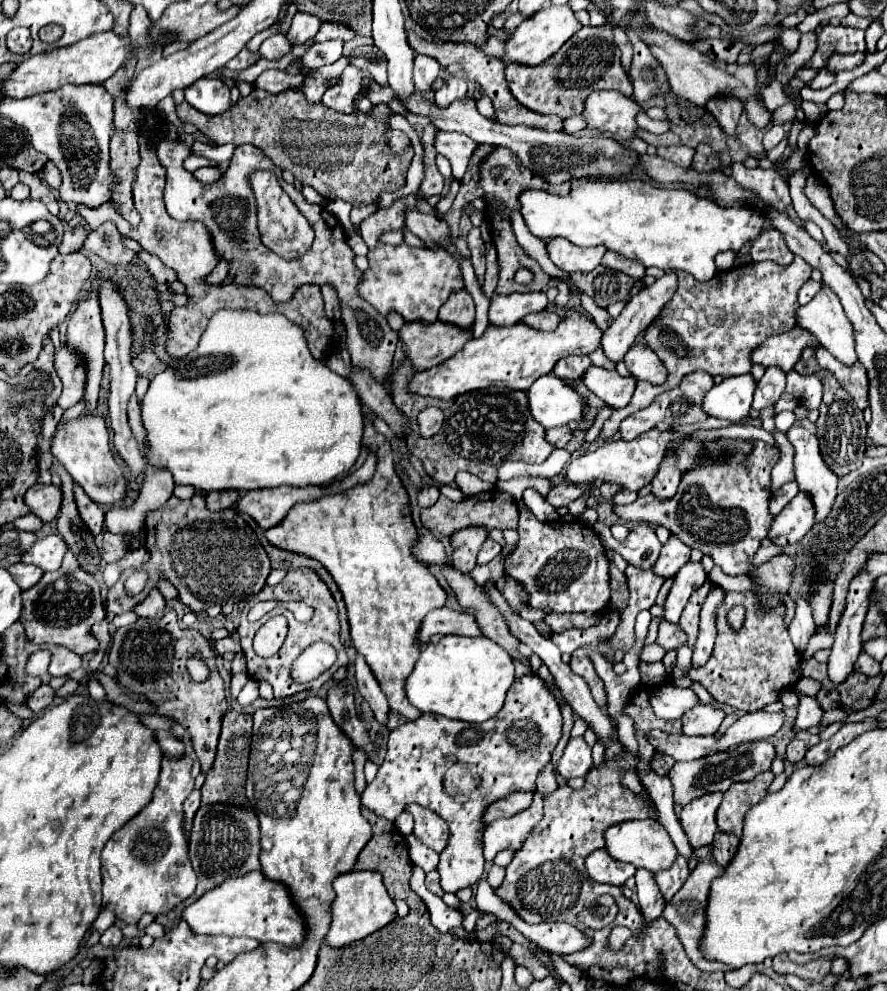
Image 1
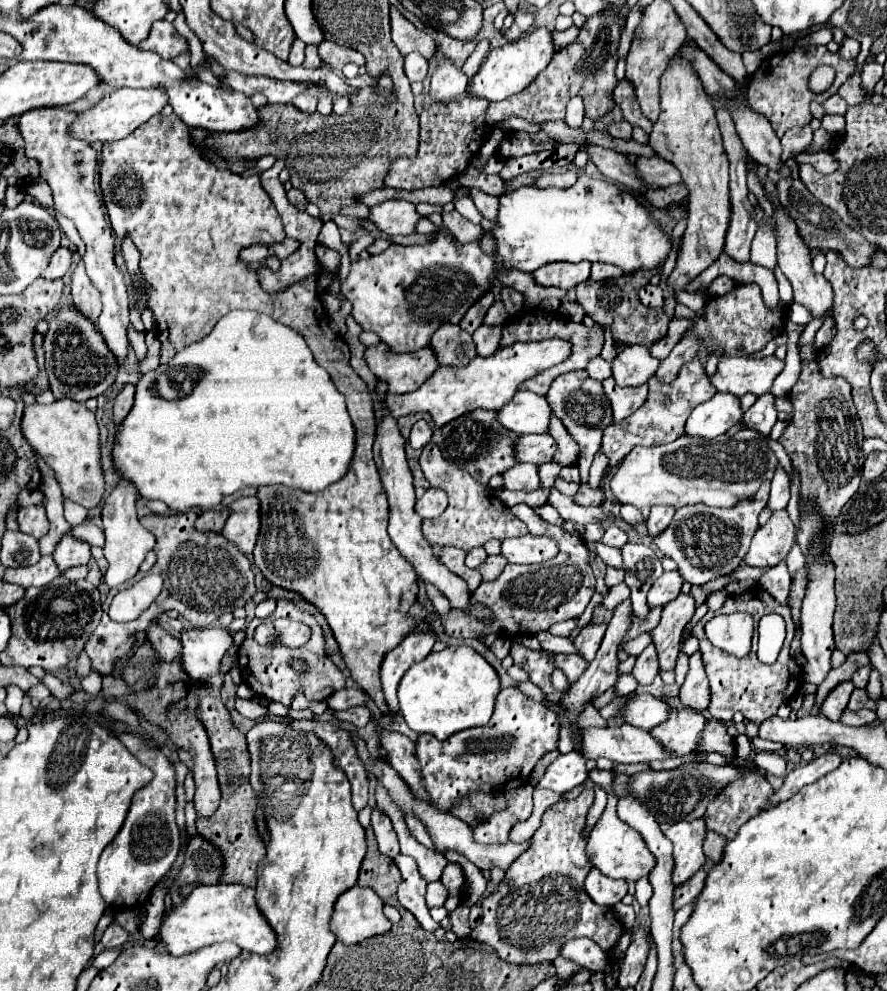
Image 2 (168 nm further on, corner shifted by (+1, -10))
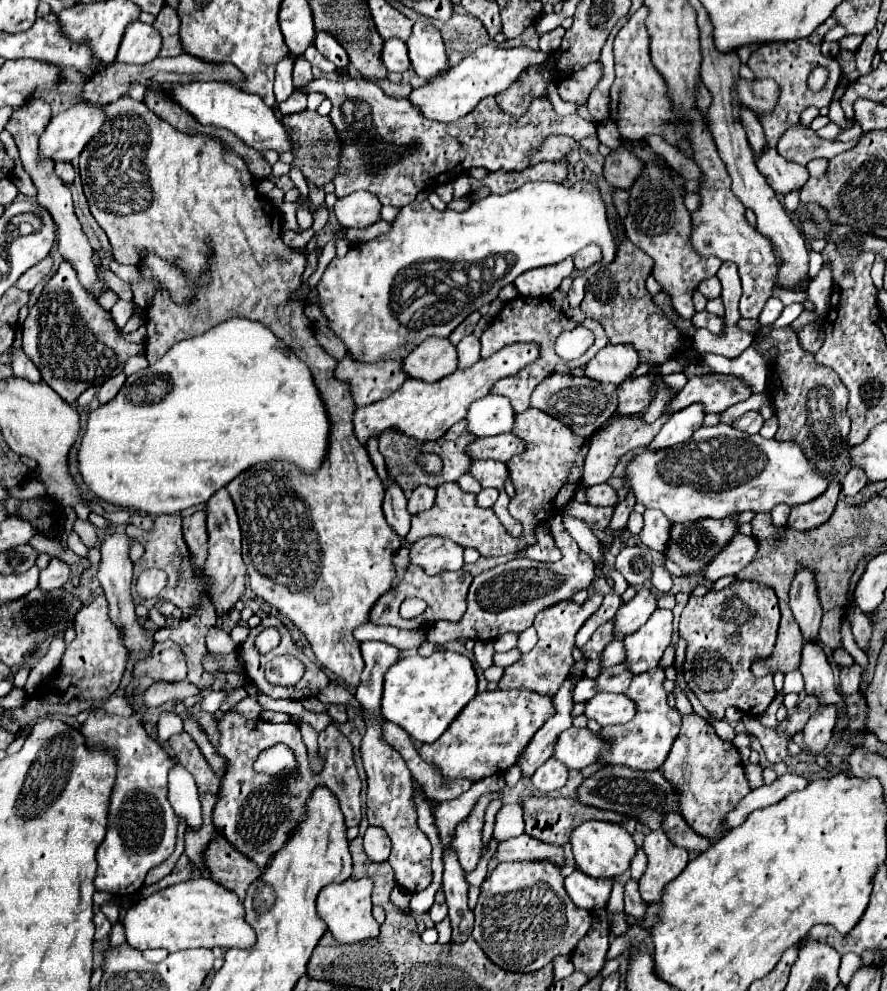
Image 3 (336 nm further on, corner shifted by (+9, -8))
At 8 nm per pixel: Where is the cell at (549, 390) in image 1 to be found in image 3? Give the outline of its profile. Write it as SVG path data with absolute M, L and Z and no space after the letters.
M489 394L469 406L467 430L477 436L497 436L511 432L515 426L515 410L505 396Z

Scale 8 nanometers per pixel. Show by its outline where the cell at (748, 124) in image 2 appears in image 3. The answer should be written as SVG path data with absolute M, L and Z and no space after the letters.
M763 148L763 152L759 152L759 156L755 156L757 160L757 168L759 172L767 178L767 182L771 184L771 188L779 194L787 194L791 190L799 190L807 178L809 172L805 166L801 164L791 164L789 160L785 160L777 148Z

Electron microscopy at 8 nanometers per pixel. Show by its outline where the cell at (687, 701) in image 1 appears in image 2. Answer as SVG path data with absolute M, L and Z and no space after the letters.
M635 694L633 698L629 698L621 708L619 708L619 716L623 716L625 724L643 728L643 730L651 730L655 728L659 722L667 720L669 714L669 704L665 700L659 700L651 694Z

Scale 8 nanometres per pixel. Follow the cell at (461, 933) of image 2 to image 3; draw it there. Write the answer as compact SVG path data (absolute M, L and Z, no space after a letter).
M449 916L445 920L441 920L439 924L435 924L435 928L439 932L439 944L451 942L451 920L449 920Z

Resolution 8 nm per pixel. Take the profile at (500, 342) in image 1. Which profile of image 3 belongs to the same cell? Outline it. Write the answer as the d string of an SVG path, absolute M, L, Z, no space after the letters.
M509 344L505 348L501 348L499 352L495 352L491 358L487 360L479 360L477 364L465 368L465 370L455 370L453 374L445 376L443 380L437 382L425 382L425 380L415 380L409 378L405 380L405 384L393 392L389 398L379 400L375 404L363 406L355 412L353 416L353 424L355 424L355 432L361 444L367 444L367 440L371 436L381 436L383 430L387 428L397 428L403 434L409 434L417 440L437 440L441 438L455 422L463 420L467 416L467 408L469 404L473 404L475 400L487 396L493 388L493 384L505 376L511 376L519 370L523 370L527 364L535 362L539 358L539 344Z

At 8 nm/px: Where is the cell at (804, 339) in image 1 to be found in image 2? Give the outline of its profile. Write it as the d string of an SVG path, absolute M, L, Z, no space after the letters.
M775 356L753 360L753 358L723 358L709 378L717 392L727 392L737 398L751 392L757 398L771 390L775 376L783 370L783 362Z

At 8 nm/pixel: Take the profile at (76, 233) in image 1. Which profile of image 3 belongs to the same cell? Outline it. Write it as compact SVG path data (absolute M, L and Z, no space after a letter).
M47 256L45 260L41 260L39 264L35 264L33 268L29 268L19 280L17 280L17 288L21 290L33 290L45 276L51 274L51 268L53 268L53 258Z

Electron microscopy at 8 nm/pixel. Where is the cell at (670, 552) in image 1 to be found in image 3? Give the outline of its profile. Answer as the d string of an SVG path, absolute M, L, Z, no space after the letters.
M641 588L637 596L629 602L625 602L619 612L615 614L615 634L617 638L623 638L631 632L635 632L639 626L647 622L647 618L657 608L657 596L651 588Z

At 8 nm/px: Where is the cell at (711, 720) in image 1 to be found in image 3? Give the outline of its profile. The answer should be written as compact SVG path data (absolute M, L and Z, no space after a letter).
M661 666L633 678L633 682L631 682L631 686L627 688L625 694L631 700L637 702L637 714L627 724L605 726L601 730L601 734L607 740L611 740L613 746L611 746L611 750L601 754L599 762L623 764L623 766L629 766L633 770L657 770L657 768L663 766L665 758L671 752L673 740L675 740L675 736L679 734L679 728L681 728L681 714L679 714L677 708L667 704L667 692L663 690L663 686L659 682L663 678L665 678L665 672L663 672Z

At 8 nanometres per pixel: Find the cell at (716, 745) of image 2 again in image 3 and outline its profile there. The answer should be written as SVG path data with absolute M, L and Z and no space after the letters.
M697 712L683 714L681 732L675 738L675 744L661 770L679 792L681 814L687 824L691 824L697 834L711 840L723 838L721 834L727 812L731 812L731 808L735 808L735 804L739 804L739 800L751 792L737 748L731 742L721 740L711 722Z

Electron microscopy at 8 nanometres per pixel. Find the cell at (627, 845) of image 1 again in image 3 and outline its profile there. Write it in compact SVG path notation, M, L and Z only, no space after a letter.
M585 822L571 834L571 846L575 860L579 864L579 870L593 878L615 878L621 876L625 870L629 870L631 860L637 852L637 846L631 838L631 834L621 824L611 822Z

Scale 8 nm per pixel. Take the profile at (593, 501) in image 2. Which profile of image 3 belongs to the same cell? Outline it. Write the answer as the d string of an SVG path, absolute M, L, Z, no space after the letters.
M609 484L589 486L585 488L585 496L587 496L587 504L593 506L613 506L617 502L617 494Z

